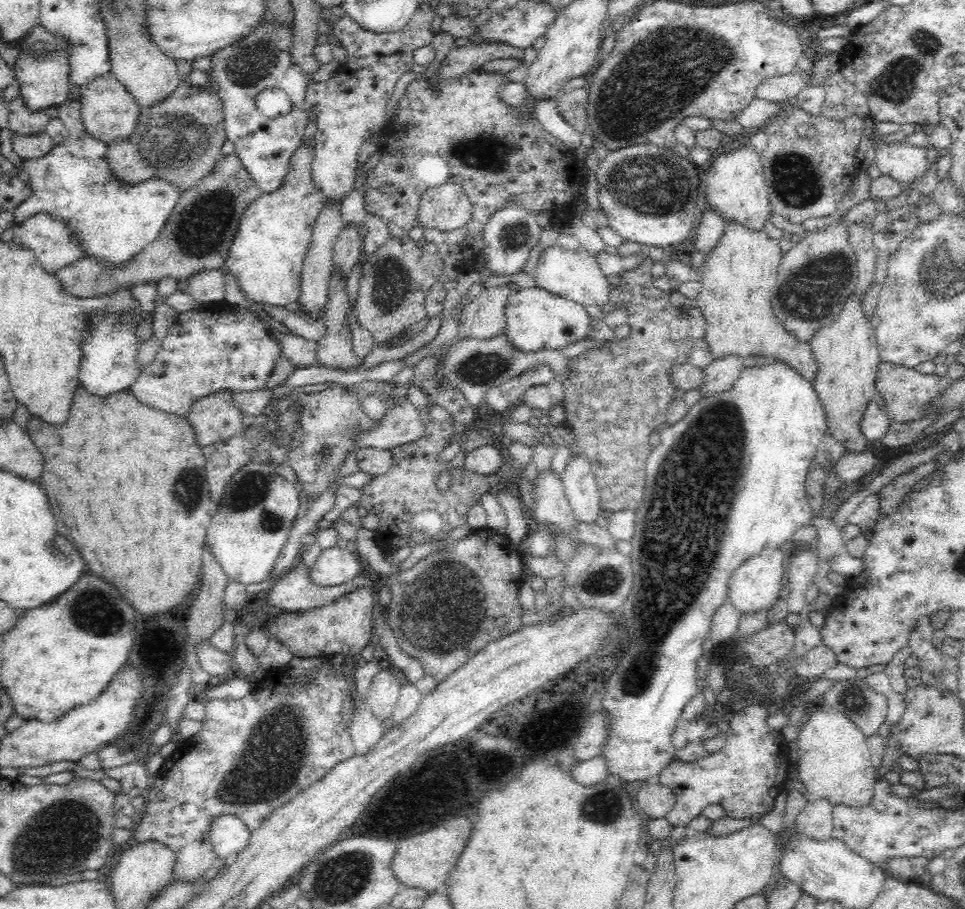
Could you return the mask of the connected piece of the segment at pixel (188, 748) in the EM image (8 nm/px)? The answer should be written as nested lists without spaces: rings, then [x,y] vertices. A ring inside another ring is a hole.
[[[330,658],[327,662],[322,662],[320,665],[306,671],[303,674],[295,675],[291,674],[289,667],[280,666],[280,668],[269,668],[264,671],[264,678],[260,682],[260,686],[256,689],[251,689],[244,698],[240,700],[210,700],[204,702],[205,716],[200,724],[200,730],[196,734],[192,734],[190,737],[184,736],[180,741],[180,744],[170,754],[170,756],[164,759],[160,770],[156,773],[150,773],[151,781],[148,790],[146,790],[145,798],[146,802],[143,806],[141,822],[136,824],[132,830],[134,840],[132,844],[138,845],[148,840],[162,843],[162,845],[168,846],[168,849],[172,849],[176,853],[175,865],[173,866],[173,878],[176,880],[202,880],[202,876],[207,876],[212,866],[216,863],[213,854],[213,847],[210,839],[210,822],[212,818],[219,814],[236,814],[242,822],[248,827],[248,830],[252,832],[256,830],[263,820],[266,820],[273,810],[276,810],[279,806],[282,806],[285,802],[288,802],[290,798],[294,798],[296,794],[300,794],[304,788],[308,788],[311,784],[314,784],[316,780],[320,780],[336,764],[336,762],[342,762],[344,758],[350,758],[355,754],[355,746],[351,739],[351,734],[346,727],[347,717],[347,699],[351,696],[350,687],[351,682],[346,680],[346,676],[341,671],[339,659]],[[270,714],[298,714],[298,716],[304,716],[304,718],[270,718]],[[334,750],[340,750],[342,754],[340,756],[324,756],[328,752],[334,752]],[[292,752],[300,752],[300,754],[306,754],[306,756],[280,756],[282,754],[292,754]]]

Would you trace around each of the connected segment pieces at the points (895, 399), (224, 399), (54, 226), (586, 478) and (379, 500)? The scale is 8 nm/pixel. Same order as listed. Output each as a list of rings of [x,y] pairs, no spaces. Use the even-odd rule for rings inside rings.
[[[881,361],[873,382],[876,385],[876,392],[886,402],[888,415],[893,417],[894,421],[908,422],[924,417],[924,410],[928,410],[928,404],[939,396],[942,390],[948,388],[949,378],[938,376],[936,373],[922,374],[907,366]]]
[[[216,390],[208,396],[199,398],[190,409],[190,412],[185,416],[188,422],[192,425],[195,432],[195,437],[200,446],[208,446],[214,442],[226,440],[231,436],[239,434],[245,426],[243,423],[243,412],[237,407],[233,400],[234,390]]]
[[[39,213],[27,221],[22,221],[15,226],[13,242],[31,248],[36,255],[37,261],[46,272],[55,273],[56,270],[64,268],[79,258],[86,256],[85,250],[79,244],[79,238],[73,234],[73,230],[67,222],[60,221],[48,213]]]
[[[572,454],[566,460],[561,481],[577,520],[592,522],[603,515],[600,493],[591,471],[591,462],[583,454]]]
[[[426,406],[419,407],[419,412],[424,427],[424,432],[420,438],[392,448],[393,463],[390,470],[380,476],[372,477],[368,484],[361,486],[360,498],[340,514],[340,518],[344,521],[356,525],[361,518],[357,509],[359,506],[367,512],[378,514],[381,527],[376,534],[380,538],[380,542],[377,542],[377,544],[384,551],[394,550],[397,559],[411,547],[431,541],[434,538],[442,538],[450,530],[454,530],[462,524],[466,525],[467,518],[471,517],[470,507],[476,502],[482,501],[484,492],[493,492],[499,486],[498,480],[500,480],[493,475],[486,478],[485,475],[476,474],[464,467],[454,469],[450,462],[440,463],[438,454],[448,444],[453,426],[446,421],[432,421]],[[443,474],[451,476],[448,490],[445,492],[436,489],[437,477]],[[424,510],[434,510],[434,512],[440,514],[442,517],[440,533],[422,532],[422,530],[416,528],[416,524],[412,524],[412,518],[419,512],[424,512]]]

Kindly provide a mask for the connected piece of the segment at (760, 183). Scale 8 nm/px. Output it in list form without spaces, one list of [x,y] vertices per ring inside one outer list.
[[[749,143],[723,154],[714,153],[707,172],[707,206],[720,213],[727,222],[736,221],[752,230],[763,228],[772,209],[761,159],[762,154],[754,151]]]

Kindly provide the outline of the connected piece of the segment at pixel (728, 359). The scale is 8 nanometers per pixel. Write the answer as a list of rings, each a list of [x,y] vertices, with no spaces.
[[[727,355],[706,365],[703,368],[703,381],[699,386],[701,396],[712,396],[714,392],[728,390],[744,370],[744,359],[738,355]]]

